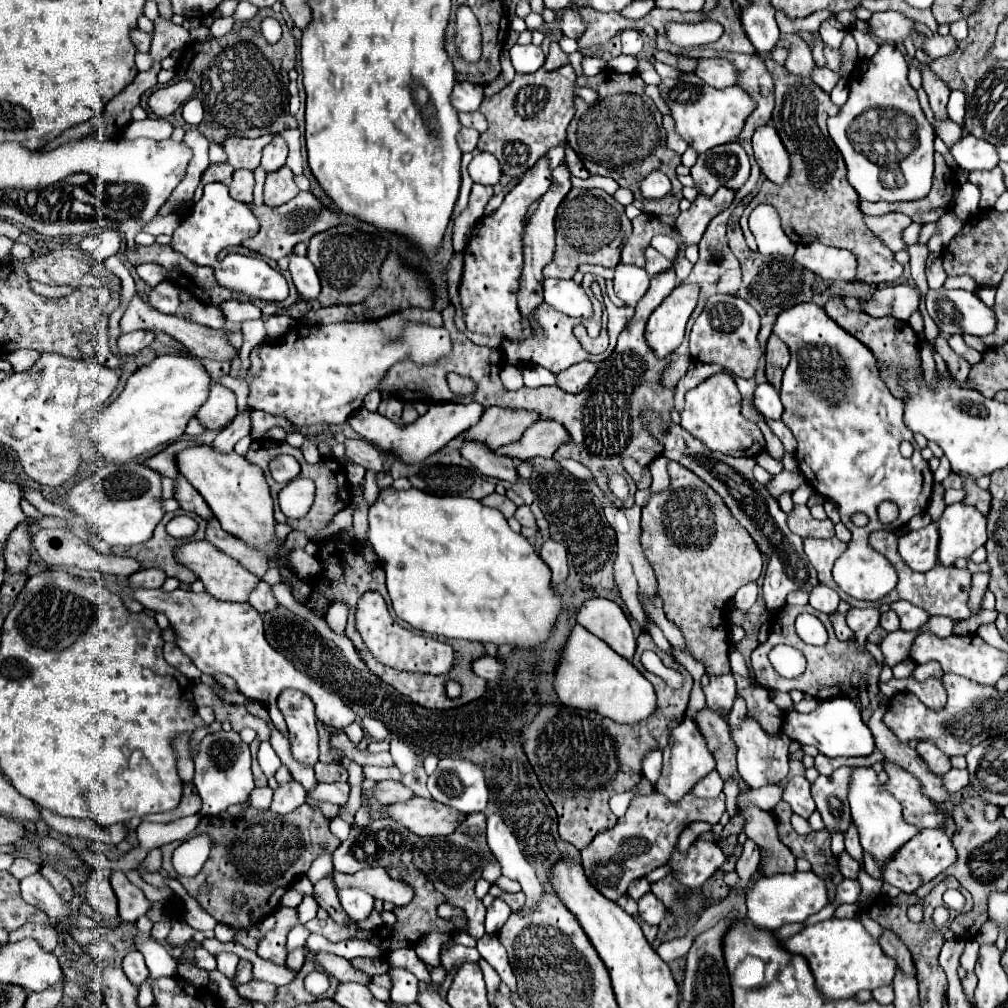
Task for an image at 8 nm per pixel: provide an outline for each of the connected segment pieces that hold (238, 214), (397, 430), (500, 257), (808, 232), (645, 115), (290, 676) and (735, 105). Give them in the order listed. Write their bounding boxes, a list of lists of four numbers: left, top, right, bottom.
[[171,183,259,265],[349,401,483,463],[459,157,551,341],[739,57,903,285],[567,69,683,217],[131,589,355,735],[657,73,755,153]]

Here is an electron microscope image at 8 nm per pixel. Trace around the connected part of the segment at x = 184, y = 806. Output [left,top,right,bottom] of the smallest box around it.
[145,783,201,823]

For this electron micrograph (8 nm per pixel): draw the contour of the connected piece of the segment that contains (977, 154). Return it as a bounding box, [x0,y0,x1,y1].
[949,135,999,171]

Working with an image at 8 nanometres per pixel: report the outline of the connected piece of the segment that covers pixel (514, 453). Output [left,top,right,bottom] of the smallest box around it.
[495,421,569,461]

